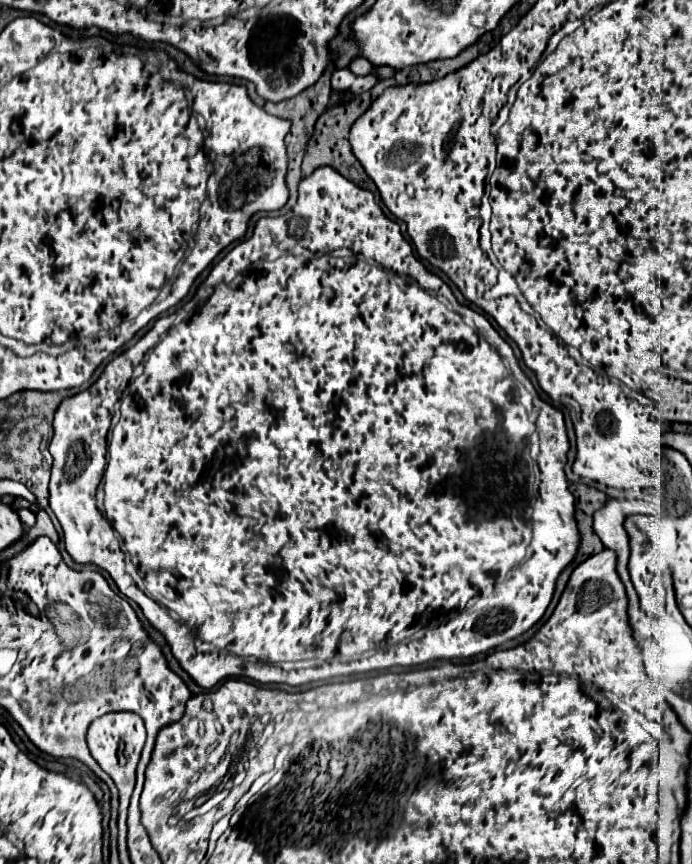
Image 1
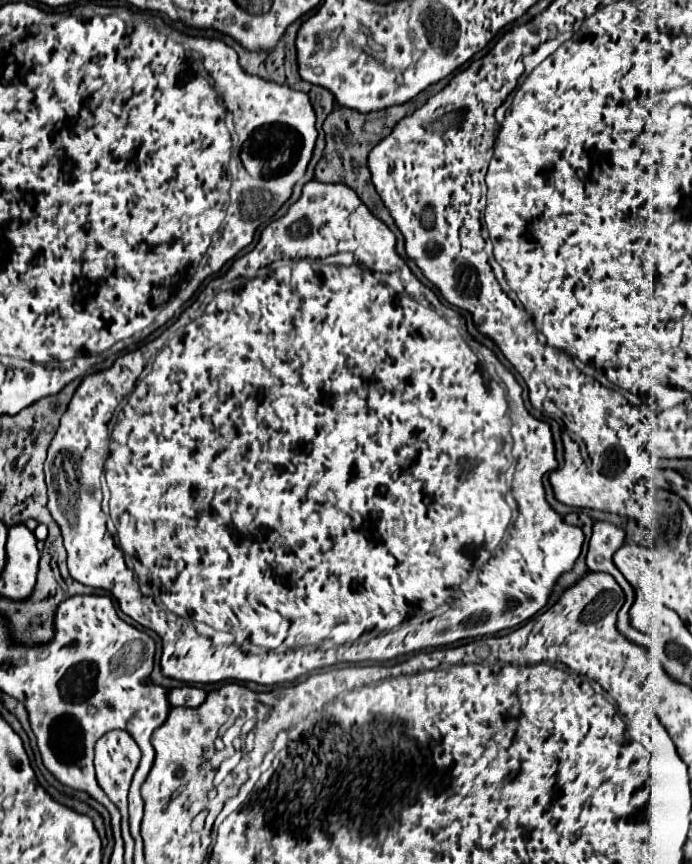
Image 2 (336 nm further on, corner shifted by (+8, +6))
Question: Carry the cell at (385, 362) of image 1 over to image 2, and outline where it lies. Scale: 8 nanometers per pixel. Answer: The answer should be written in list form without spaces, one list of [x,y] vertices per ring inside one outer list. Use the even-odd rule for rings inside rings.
[[[311,180],[311,182],[307,182],[307,184],[305,184],[305,186],[303,186],[303,192],[301,192],[301,198],[299,198],[299,200],[297,200],[297,202],[293,202],[293,204],[291,204],[291,206],[289,206],[289,210],[287,210],[287,214],[285,214],[285,216],[283,216],[283,218],[279,218],[279,220],[273,220],[273,222],[271,222],[271,224],[267,224],[267,226],[265,226],[265,230],[263,230],[263,232],[261,232],[261,238],[259,238],[259,242],[257,242],[257,246],[255,246],[255,250],[251,250],[251,252],[249,252],[249,254],[245,254],[245,256],[241,256],[241,258],[237,258],[237,260],[235,260],[235,262],[233,262],[233,266],[231,266],[231,268],[229,268],[229,272],[227,272],[227,274],[225,274],[225,276],[223,276],[223,280],[227,280],[227,282],[231,282],[231,280],[235,280],[235,282],[233,282],[233,284],[235,284],[235,286],[233,286],[233,288],[229,288],[229,290],[219,290],[219,292],[215,292],[215,294],[213,294],[213,298],[211,298],[211,300],[209,300],[209,302],[207,302],[207,306],[205,306],[205,308],[203,308],[203,312],[201,312],[201,314],[199,314],[199,316],[195,316],[195,318],[189,318],[189,316],[185,316],[185,314],[183,314],[183,316],[181,316],[181,318],[187,318],[187,320],[189,320],[189,322],[187,322],[187,324],[183,324],[183,322],[181,322],[181,318],[179,318],[179,320],[177,320],[177,324],[175,324],[175,330],[177,330],[177,332],[175,332],[175,330],[173,330],[173,332],[167,332],[167,334],[163,334],[163,348],[161,348],[161,336],[159,336],[159,340],[155,340],[155,342],[151,342],[151,344],[145,344],[145,346],[141,346],[141,348],[137,348],[137,350],[133,350],[133,352],[129,352],[129,354],[127,354],[127,356],[121,356],[121,358],[117,358],[117,360],[115,360],[115,364],[113,364],[113,366],[111,366],[111,368],[107,368],[107,370],[99,370],[99,372],[93,372],[93,374],[89,374],[89,376],[87,376],[87,378],[83,378],[83,380],[81,380],[81,384],[79,384],[79,388],[77,388],[77,390],[75,390],[75,394],[73,394],[73,398],[71,398],[71,402],[69,402],[69,406],[67,406],[67,410],[65,410],[65,414],[63,414],[63,418],[61,418],[61,424],[59,424],[59,428],[57,428],[57,434],[55,434],[55,436],[53,436],[53,440],[51,440],[51,446],[49,446],[49,454],[47,454],[47,458],[46,458],[46,460],[45,460],[45,482],[47,482],[47,494],[49,494],[49,512],[51,512],[51,516],[53,516],[53,520],[55,520],[55,522],[57,522],[57,524],[59,524],[59,528],[61,528],[61,534],[63,534],[63,544],[65,544],[65,550],[67,550],[67,566],[69,566],[69,572],[71,572],[71,576],[73,576],[73,578],[75,578],[75,580],[77,580],[77,582],[81,582],[81,584],[85,584],[85,586],[91,586],[91,588],[103,588],[103,590],[109,590],[109,592],[111,592],[111,594],[113,594],[113,596],[115,596],[115,598],[117,598],[117,600],[119,600],[119,604],[121,604],[121,610],[123,610],[123,612],[125,612],[125,614],[127,614],[127,616],[131,616],[131,618],[133,618],[133,620],[135,620],[135,622],[139,622],[139,624],[143,624],[143,626],[145,626],[145,628],[151,628],[151,630],[155,630],[155,632],[157,632],[157,634],[159,634],[159,636],[161,636],[161,640],[163,640],[163,658],[161,658],[161,666],[163,666],[163,668],[161,668],[161,670],[163,670],[163,674],[165,674],[165,676],[169,676],[169,678],[175,678],[175,680],[181,680],[181,682],[189,682],[189,684],[209,684],[209,682],[221,682],[221,680],[247,680],[247,682],[257,682],[257,684],[265,684],[265,686],[273,686],[273,684],[283,684],[283,682],[293,682],[293,680],[297,680],[297,678],[299,678],[299,676],[305,676],[305,674],[309,674],[309,672],[311,672],[311,670],[317,670],[317,668],[325,668],[325,666],[333,666],[333,664],[337,664],[337,662],[351,662],[351,664],[357,664],[357,662],[365,662],[365,660],[369,660],[369,662],[385,662],[385,660],[393,660],[393,658],[397,658],[397,656],[405,656],[405,654],[411,654],[411,652],[419,652],[419,650],[423,650],[423,648],[433,648],[433,646],[435,646],[435,648],[439,648],[439,646],[447,646],[447,644],[453,644],[453,642],[459,642],[459,640],[465,640],[465,638],[477,638],[477,636],[489,636],[489,634],[495,634],[495,632],[499,632],[499,630],[503,630],[503,628],[513,628],[513,626],[517,626],[517,624],[521,624],[521,622],[525,622],[525,620],[529,620],[529,618],[531,618],[531,616],[533,616],[533,614],[537,614],[537,612],[539,612],[539,610],[541,610],[541,608],[543,608],[543,606],[545,606],[545,604],[547,604],[547,598],[549,598],[549,596],[551,596],[551,592],[553,592],[553,586],[555,586],[555,582],[557,582],[557,578],[559,578],[559,576],[561,576],[561,574],[563,574],[563,572],[569,572],[569,570],[573,570],[573,564],[575,564],[575,560],[577,560],[577,558],[579,558],[579,554],[581,554],[581,548],[583,548],[583,540],[585,540],[585,536],[583,536],[583,530],[581,530],[581,528],[577,528],[577,526],[571,526],[571,524],[567,524],[567,522],[565,522],[565,520],[563,520],[563,518],[561,518],[561,516],[559,516],[559,514],[557,514],[557,512],[555,512],[555,510],[553,510],[553,508],[551,508],[551,506],[549,506],[549,502],[547,502],[547,496],[545,496],[545,486],[543,486],[543,476],[545,476],[545,472],[551,472],[551,470],[555,470],[555,468],[557,468],[557,458],[555,458],[555,444],[553,444],[553,432],[551,432],[551,426],[549,426],[549,424],[547,424],[547,422],[543,422],[543,420],[537,420],[537,418],[533,418],[533,416],[531,416],[531,414],[529,414],[529,412],[527,412],[527,410],[525,410],[525,406],[523,406],[523,398],[521,398],[521,392],[523,392],[523,388],[521,388],[521,386],[519,386],[519,384],[517,384],[517,380],[515,380],[515,378],[513,378],[513,376],[501,376],[501,380],[503,380],[503,382],[505,382],[505,386],[504,386],[504,385],[503,385],[503,384],[502,384],[502,382],[501,382],[501,380],[498,380],[498,379],[495,379],[495,378],[494,378],[494,377],[493,377],[493,376],[492,376],[492,375],[490,375],[490,374],[489,374],[489,373],[488,373],[488,372],[487,372],[487,371],[486,371],[486,370],[485,370],[485,369],[483,369],[483,368],[482,368],[482,367],[481,367],[481,366],[479,366],[479,358],[478,358],[478,357],[494,357],[494,356],[496,356],[496,355],[495,355],[495,354],[494,354],[494,353],[493,353],[493,352],[492,352],[492,351],[491,351],[491,350],[490,350],[490,349],[488,349],[488,348],[487,348],[487,347],[485,347],[485,346],[484,346],[484,345],[482,345],[482,344],[480,344],[480,343],[479,343],[479,342],[477,342],[477,341],[476,341],[476,340],[474,340],[474,339],[473,339],[473,337],[472,337],[472,336],[471,336],[471,335],[470,335],[470,334],[469,334],[469,333],[468,333],[468,330],[467,330],[467,326],[466,326],[466,322],[465,322],[465,319],[463,319],[463,317],[462,317],[462,316],[460,316],[460,314],[459,314],[459,313],[458,313],[458,312],[457,312],[457,311],[456,311],[456,310],[455,310],[455,309],[453,309],[453,308],[451,308],[451,307],[447,307],[447,306],[445,306],[445,305],[443,305],[443,304],[442,304],[442,303],[441,303],[441,302],[440,302],[440,300],[439,300],[439,298],[438,298],[438,297],[437,297],[437,295],[436,295],[436,294],[435,294],[435,293],[433,293],[433,292],[434,292],[434,291],[433,291],[433,290],[431,290],[431,289],[430,289],[430,288],[428,288],[428,287],[427,287],[427,286],[424,286],[424,284],[423,284],[423,283],[421,283],[421,282],[420,282],[420,281],[419,281],[419,280],[418,280],[418,279],[417,279],[417,278],[416,278],[416,276],[415,276],[415,275],[414,275],[414,274],[413,274],[413,272],[411,272],[411,269],[410,269],[410,268],[409,268],[409,266],[408,266],[408,265],[407,265],[407,264],[405,264],[405,260],[403,260],[403,258],[401,258],[401,256],[399,256],[399,254],[397,254],[397,250],[395,250],[395,234],[393,234],[393,230],[391,230],[391,228],[389,228],[389,226],[387,226],[387,224],[385,224],[385,222],[383,222],[383,220],[379,220],[379,218],[375,218],[375,216],[373,216],[373,214],[371,214],[371,212],[369,212],[369,208],[367,208],[367,206],[365,206],[365,204],[363,204],[363,202],[361,202],[361,200],[359,200],[359,196],[357,196],[357,194],[355,194],[355,192],[353,192],[353,190],[351,190],[351,188],[349,188],[349,186],[347,186],[347,184],[341,184],[341,182],[339,182],[339,184],[327,184],[327,182],[319,182],[319,180]],[[349,252],[353,252],[353,254],[355,254],[355,258],[357,258],[357,260],[359,260],[359,264],[365,264],[365,266],[367,266],[367,268],[371,268],[371,270],[375,270],[375,272],[389,272],[389,273],[387,273],[387,274],[382,274],[382,273],[375,273],[375,272],[372,272],[372,271],[371,271],[371,270],[363,270],[363,268],[361,268],[361,266],[351,266],[351,265],[357,265],[357,264],[356,264],[356,262],[355,262],[355,258],[354,258],[354,255],[353,255],[353,254],[352,254],[352,253],[349,253]],[[325,256],[329,256],[329,265],[332,265],[332,264],[339,264],[339,265],[343,265],[343,266],[327,266],[327,274],[325,274],[325,272],[321,272],[321,270],[317,270],[317,272],[315,272],[315,268],[313,268],[313,264],[314,264],[314,261],[313,261],[313,260],[311,260],[311,259],[309,259],[309,258],[325,258]],[[285,258],[293,258],[293,262],[291,262],[291,260],[289,260],[289,262],[287,262],[287,264],[283,264],[283,266],[269,266],[269,264],[273,264],[273,262],[275,262],[275,260],[285,260]],[[151,356],[153,356],[153,364],[151,364],[151,372],[149,372],[149,374],[147,374],[147,376],[145,376],[145,378],[143,378],[143,380],[141,380],[141,382],[137,382],[137,384],[135,384],[135,380],[137,380],[137,378],[139,378],[139,374],[141,374],[141,370],[143,370],[143,366],[145,366],[145,364],[147,364],[147,362],[149,362],[149,360],[151,360]],[[127,396],[129,396],[129,402],[127,402],[127,406],[125,406],[125,408],[123,408],[123,410],[121,410],[121,412],[119,412],[119,414],[117,414],[117,422],[115,422],[115,426],[113,426],[113,430],[111,430],[111,442],[109,442],[109,426],[107,426],[107,424],[109,424],[109,420],[111,420],[111,416],[113,416],[113,412],[115,412],[115,408],[117,408],[117,406],[119,406],[119,402],[121,402],[121,400],[123,400],[123,398],[127,398]],[[511,420],[513,420],[513,424],[519,424],[519,428],[521,428],[521,432],[523,432],[523,438],[522,438],[522,437],[520,437],[520,440],[519,440],[519,439],[518,439],[518,438],[517,438],[517,437],[516,437],[516,438],[515,438],[515,440],[514,440],[514,441],[513,441],[513,438],[511,438],[511,444],[513,444],[513,447],[512,447],[512,456],[511,456],[511,444],[509,444],[509,432],[511,432],[511,427],[512,427],[512,422],[511,422]],[[513,458],[514,458],[514,461],[515,461],[515,462],[516,462],[516,465],[517,465],[517,470],[515,470],[515,478],[513,478],[513,472],[512,472],[512,471],[510,471],[510,469],[511,469],[511,467],[512,467],[512,465],[513,465],[513,463],[511,463],[511,462],[513,462]],[[109,521],[111,521],[111,522],[112,522],[112,523],[113,523],[113,524],[114,524],[114,525],[115,525],[115,530],[116,530],[116,531],[115,531],[115,532],[114,532],[114,533],[113,533],[113,534],[109,534],[109,530],[107,530],[107,522],[109,522]],[[125,554],[127,554],[127,556],[133,556],[133,562],[135,562],[135,564],[133,564],[133,570],[131,570],[131,566],[127,566],[127,562],[125,562]],[[135,574],[137,574],[137,580],[139,580],[139,582],[143,582],[143,584],[149,584],[149,588],[151,588],[151,592],[153,592],[153,595],[152,595],[152,596],[151,596],[151,598],[149,598],[149,596],[145,596],[145,594],[141,594],[141,590],[139,590],[139,584],[137,584],[137,580],[135,580]],[[359,600],[381,600],[381,602],[377,602],[377,608],[373,608],[373,606],[369,606],[369,608],[367,608],[367,606],[359,606],[359,604],[363,604],[363,602],[359,602]],[[187,618],[193,618],[193,620],[197,620],[197,622],[205,622],[205,624],[207,624],[207,626],[211,626],[211,628],[213,628],[213,630],[219,630],[219,632],[229,632],[229,634],[233,634],[233,636],[235,636],[235,642],[233,642],[233,644],[235,644],[235,646],[233,646],[233,644],[223,644],[223,646],[213,646],[213,644],[211,644],[211,638],[207,638],[207,636],[203,636],[203,634],[199,634],[199,632],[197,632],[197,630],[195,630],[195,626],[193,626],[193,622],[191,622],[191,620],[187,620]],[[245,642],[249,642],[249,644],[255,644],[255,646],[261,646],[261,648],[269,648],[269,650],[261,650],[261,652],[259,652],[259,650],[253,650],[253,648],[251,648],[251,646],[247,646],[247,644],[245,644]],[[287,650],[289,650],[289,652],[293,652],[293,650],[307,650],[307,654],[287,654]]]

